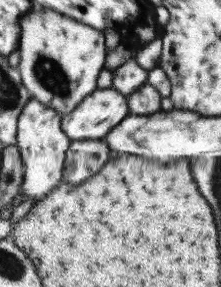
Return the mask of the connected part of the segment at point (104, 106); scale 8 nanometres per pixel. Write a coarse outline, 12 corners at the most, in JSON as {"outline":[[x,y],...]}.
{"outline":[[110,88],[84,96],[60,127],[70,141],[100,139],[126,115]]}

